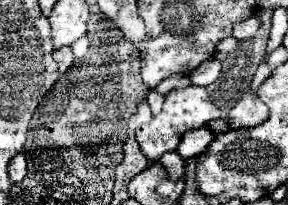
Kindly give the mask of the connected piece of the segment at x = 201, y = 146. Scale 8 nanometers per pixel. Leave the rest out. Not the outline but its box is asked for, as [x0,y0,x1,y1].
[177,126,213,160]

